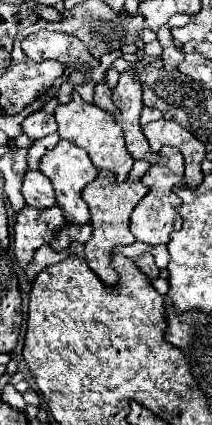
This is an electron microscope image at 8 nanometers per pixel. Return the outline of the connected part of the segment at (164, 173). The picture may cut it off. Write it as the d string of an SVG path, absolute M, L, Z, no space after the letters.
M164 145L160 149L162 155L168 157L166 165L152 165L146 175L142 177L142 183L146 183L146 187L150 187L148 195L136 205L136 209L132 211L132 217L130 217L130 231L134 233L134 237L142 243L148 243L148 245L160 245L160 243L168 243L170 241L170 233L172 231L178 231L182 227L182 217L178 215L178 207L182 205L180 197L172 191L172 187L176 183L182 181L182 175L184 175L184 159L182 159L182 153L176 149L176 147L168 147Z

